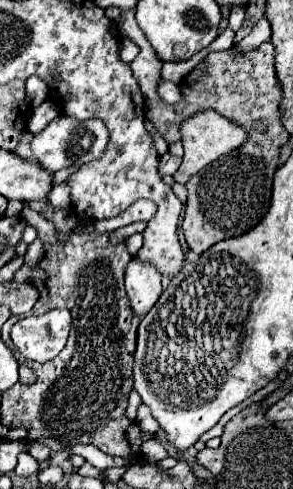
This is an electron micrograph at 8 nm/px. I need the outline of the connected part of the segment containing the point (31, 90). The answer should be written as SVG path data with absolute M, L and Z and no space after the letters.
M31 76L27 80L25 94L27 94L27 102L35 108L35 106L39 106L41 102L47 100L47 84L39 76Z

